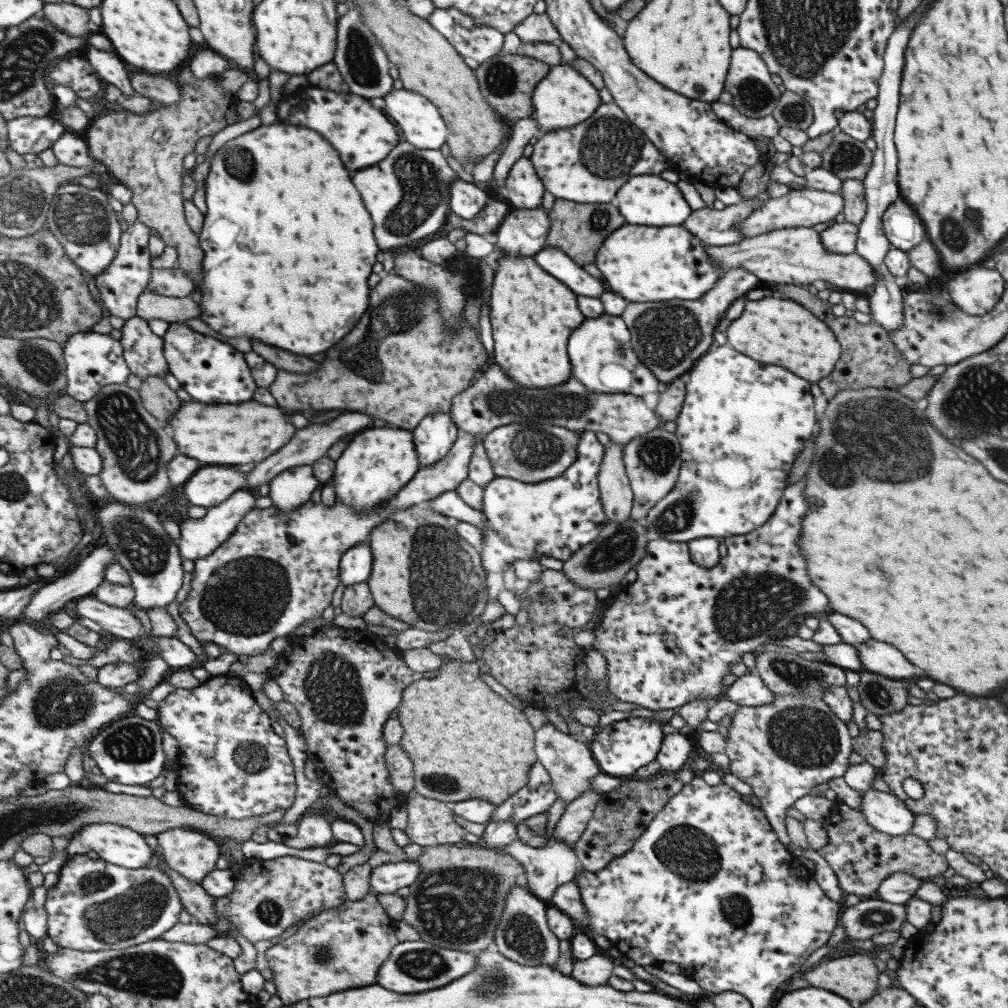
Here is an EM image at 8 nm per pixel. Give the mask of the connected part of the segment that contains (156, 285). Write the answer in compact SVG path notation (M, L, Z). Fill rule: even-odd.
M175 260L174 264L172 264L172 268L150 268L150 277L145 291L171 298L181 298L192 296L193 287L191 279L176 266Z

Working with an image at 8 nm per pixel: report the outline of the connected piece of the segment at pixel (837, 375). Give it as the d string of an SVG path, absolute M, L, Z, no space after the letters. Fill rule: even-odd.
M774 283L771 288L780 292L782 297L803 306L813 316L817 316L831 330L833 337L840 344L839 358L834 370L830 372L829 376L820 378L817 382L817 386L827 400L841 389L841 386L859 382L859 377L863 382L867 382L867 377L871 377L875 385L887 384L894 388L903 386L912 379L911 374L909 374L910 366L905 362L904 355L895 348L886 331L873 320L870 320L868 324L857 324L852 317L841 316L837 318L837 316L833 316L827 301L822 302L817 298L817 295L810 294L804 286Z

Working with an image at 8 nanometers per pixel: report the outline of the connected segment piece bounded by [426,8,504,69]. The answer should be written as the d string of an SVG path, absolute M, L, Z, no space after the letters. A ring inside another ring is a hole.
M434 8L428 14L426 21L451 43L463 62L471 69L477 68L490 56L499 54L502 48L504 34L490 26L478 25L474 18L456 8Z

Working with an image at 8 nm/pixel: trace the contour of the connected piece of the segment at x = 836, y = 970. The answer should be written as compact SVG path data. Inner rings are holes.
M847 955L838 957L836 959L827 959L823 962L818 962L813 965L811 970L803 972L801 978L809 982L809 986L815 986L815 988L823 988L823 990L831 990L833 994L839 994L841 998L847 998L847 1000L867 1000L871 998L871 994L875 994L877 990L876 976L877 967L873 965L873 961L869 959L867 955Z

